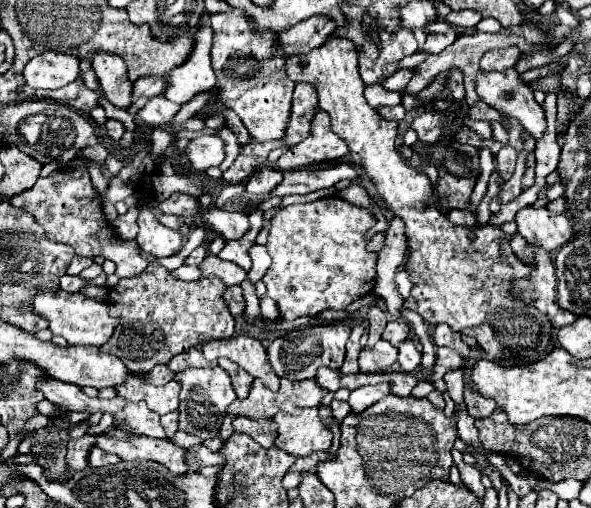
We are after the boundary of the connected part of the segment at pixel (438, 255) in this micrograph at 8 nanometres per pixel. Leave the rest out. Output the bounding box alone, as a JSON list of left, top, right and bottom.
[286,35,554,365]

